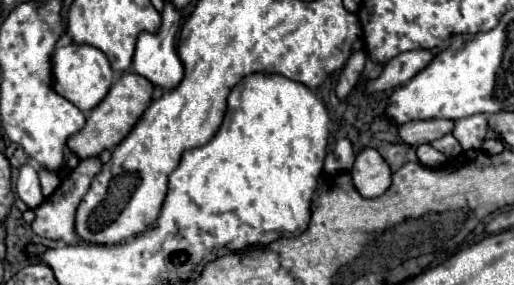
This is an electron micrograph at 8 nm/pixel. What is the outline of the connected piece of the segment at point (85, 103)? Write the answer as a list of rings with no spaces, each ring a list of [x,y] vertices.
[[[68,44],[68,46],[54,50],[50,78],[52,78],[52,90],[56,94],[70,100],[82,112],[90,112],[106,96],[106,92],[114,80],[114,72],[112,72],[110,62],[102,50],[86,46],[86,44],[84,46]]]

